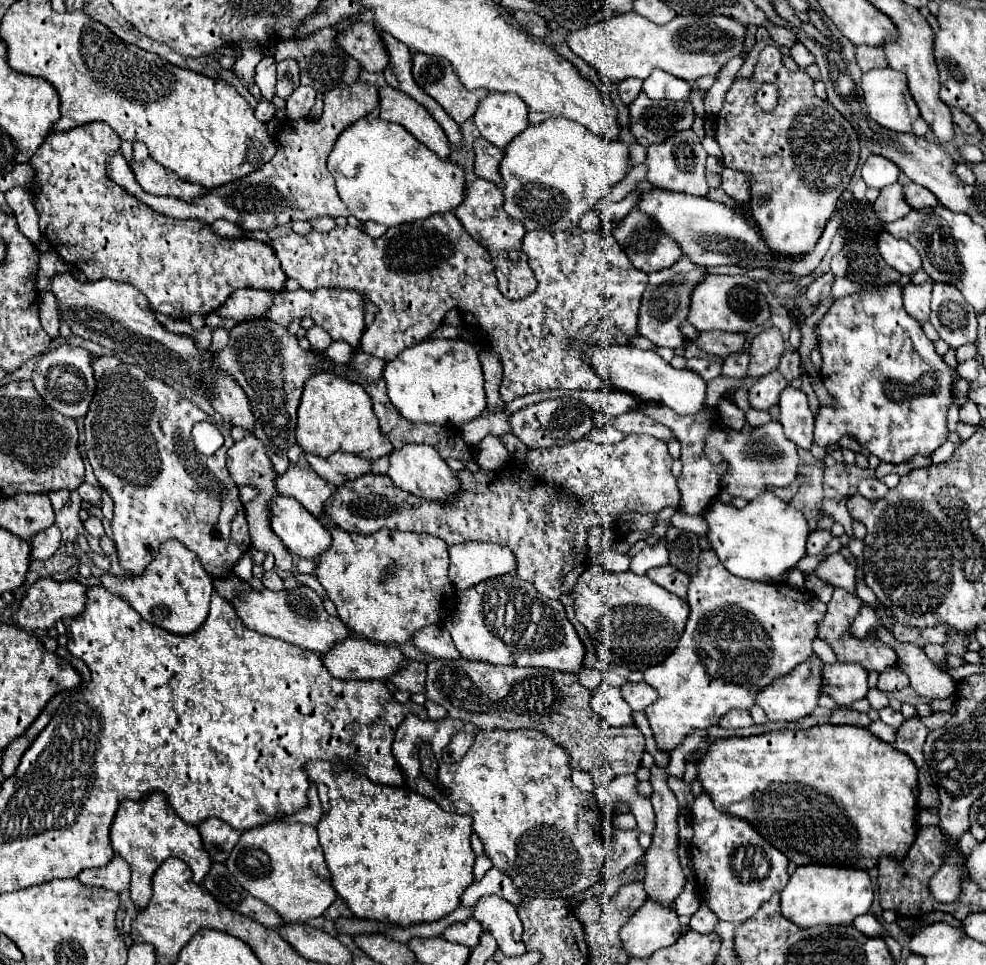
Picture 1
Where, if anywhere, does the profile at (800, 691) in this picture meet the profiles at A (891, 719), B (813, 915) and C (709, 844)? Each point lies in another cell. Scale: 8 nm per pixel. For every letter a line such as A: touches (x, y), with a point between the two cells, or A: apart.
A: apart
B: apart
C: apart

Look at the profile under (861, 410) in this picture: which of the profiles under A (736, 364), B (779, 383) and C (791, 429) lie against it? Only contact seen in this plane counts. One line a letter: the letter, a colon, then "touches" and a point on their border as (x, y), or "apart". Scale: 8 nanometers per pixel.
A: apart
B: apart
C: touches (813, 429)

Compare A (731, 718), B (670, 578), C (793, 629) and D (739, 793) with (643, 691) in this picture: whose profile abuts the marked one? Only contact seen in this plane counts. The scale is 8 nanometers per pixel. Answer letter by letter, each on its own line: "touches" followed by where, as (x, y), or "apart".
A: apart
B: apart
C: touches (654, 689)
D: apart

